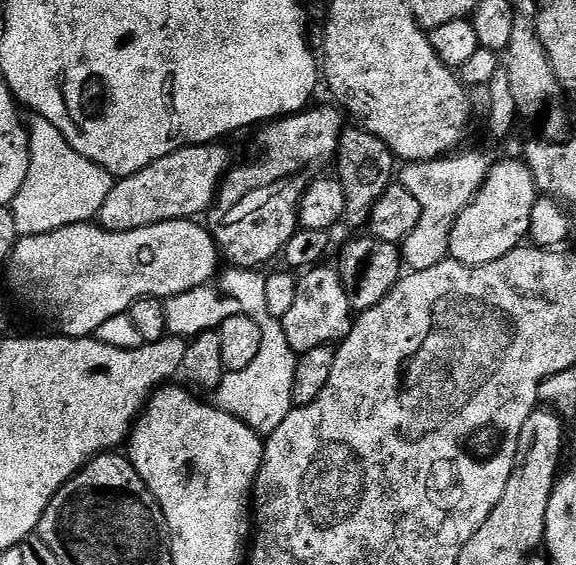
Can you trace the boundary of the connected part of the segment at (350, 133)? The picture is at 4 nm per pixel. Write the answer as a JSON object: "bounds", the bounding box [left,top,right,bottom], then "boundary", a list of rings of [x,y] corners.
{"bounds":[337,125,397,228],"boundary":[[[358,125],[348,126],[339,139],[337,178],[341,189],[345,189],[346,226],[366,228],[371,219],[371,209],[375,202],[389,189],[397,175],[397,160],[383,141],[373,137]]]}

